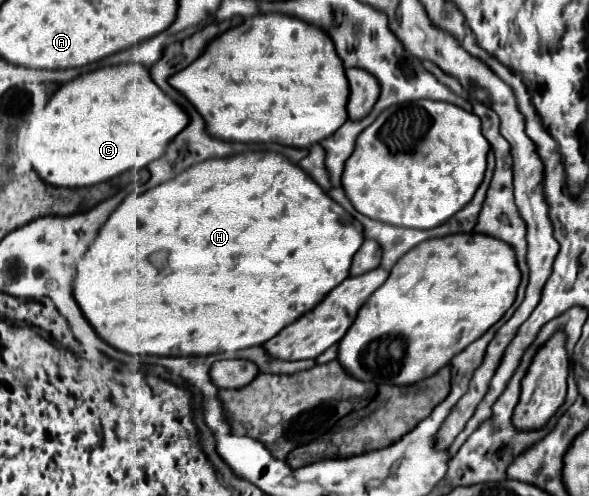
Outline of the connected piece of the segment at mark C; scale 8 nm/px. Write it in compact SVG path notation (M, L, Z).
M136 63L102 67L62 85L48 105L18 129L16 151L26 155L36 175L54 187L90 187L108 181L126 169L144 169L154 159L162 157L168 143L188 125L188 115L162 93L150 79L146 67Z

